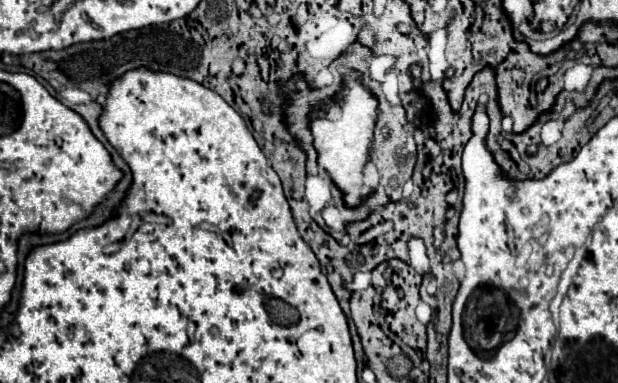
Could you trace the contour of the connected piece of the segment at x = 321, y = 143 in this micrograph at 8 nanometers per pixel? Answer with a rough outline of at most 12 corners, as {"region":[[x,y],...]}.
{"region":[[346,76],[342,118],[312,114],[318,164],[358,206],[378,102]]}

